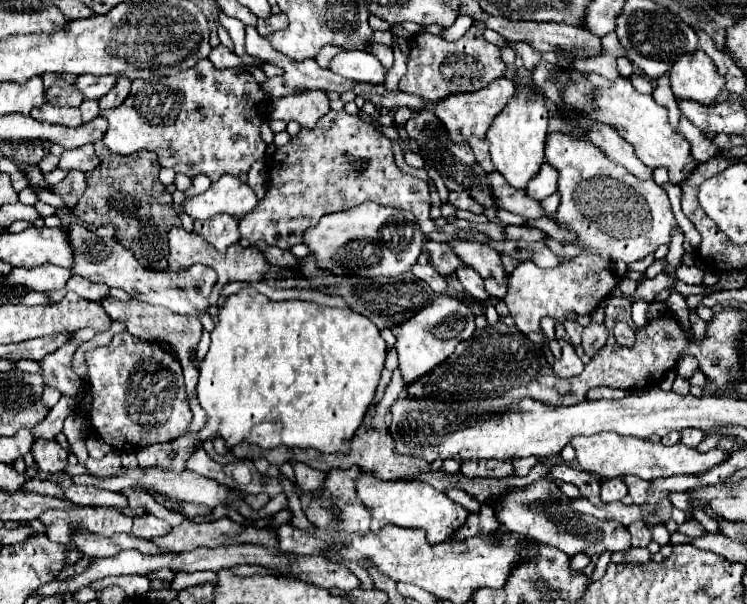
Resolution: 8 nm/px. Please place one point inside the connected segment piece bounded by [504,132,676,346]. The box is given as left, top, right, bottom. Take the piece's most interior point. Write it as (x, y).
(615, 216)

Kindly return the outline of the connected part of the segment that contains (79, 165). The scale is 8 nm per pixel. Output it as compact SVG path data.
M86 144L78 150L64 150L58 164L58 168L62 170L82 170L82 172L88 172L96 166L98 166L98 156L94 154L92 144Z

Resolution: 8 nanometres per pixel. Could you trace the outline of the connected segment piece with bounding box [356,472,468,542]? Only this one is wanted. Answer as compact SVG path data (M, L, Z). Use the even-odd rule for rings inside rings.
M366 472L360 474L356 482L358 498L370 510L370 530L377 534L382 529L382 524L394 524L400 528L422 528L426 538L432 542L442 542L460 528L468 516L468 512L452 502L446 494L434 490L430 484L416 482L416 480L378 480Z

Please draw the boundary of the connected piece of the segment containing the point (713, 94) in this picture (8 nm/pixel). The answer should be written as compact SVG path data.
M700 48L678 58L670 70L670 84L676 98L696 100L704 106L720 102L726 92L726 78Z

